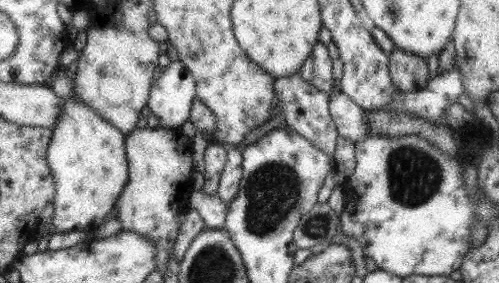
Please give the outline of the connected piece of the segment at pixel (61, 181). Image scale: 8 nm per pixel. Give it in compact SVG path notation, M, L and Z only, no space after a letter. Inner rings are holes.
M73 90L71 98L60 98L58 115L51 128L51 142L45 151L45 162L54 182L51 224L54 232L89 231L97 229L105 215L113 208L115 199L127 182L125 136L89 108Z

